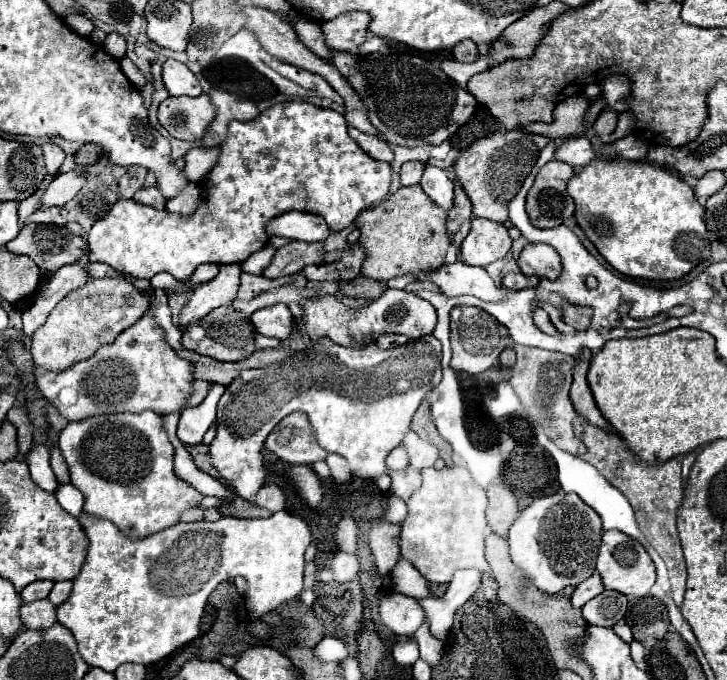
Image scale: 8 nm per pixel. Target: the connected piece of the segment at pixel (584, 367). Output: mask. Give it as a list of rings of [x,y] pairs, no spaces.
[[[581,350],[581,358],[575,360],[575,366],[573,366],[573,384],[571,384],[571,390],[569,390],[569,396],[571,396],[571,402],[573,402],[573,408],[591,424],[591,426],[597,426],[605,432],[611,432],[611,426],[609,422],[603,418],[603,414],[599,412],[595,400],[593,400],[593,394],[589,392],[589,386],[587,386],[587,370],[589,370],[589,360],[591,360],[591,352],[589,350]]]

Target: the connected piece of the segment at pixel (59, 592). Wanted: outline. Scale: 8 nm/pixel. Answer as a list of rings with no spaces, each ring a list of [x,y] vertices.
[[[57,582],[49,594],[49,600],[55,604],[55,606],[61,606],[71,594],[71,582]]]

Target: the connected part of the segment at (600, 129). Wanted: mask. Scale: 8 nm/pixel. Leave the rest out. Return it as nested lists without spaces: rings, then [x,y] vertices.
[[[603,110],[603,112],[599,114],[599,118],[597,118],[597,122],[593,124],[593,132],[595,132],[597,136],[601,136],[601,138],[609,136],[609,134],[615,130],[617,116],[619,116],[619,114],[613,112],[613,110]]]

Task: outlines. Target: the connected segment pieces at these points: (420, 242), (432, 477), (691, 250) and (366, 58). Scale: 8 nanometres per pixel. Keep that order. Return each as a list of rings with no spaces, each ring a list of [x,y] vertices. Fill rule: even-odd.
[[[419,184],[399,188],[391,198],[363,210],[355,218],[357,230],[361,232],[357,244],[365,250],[361,275],[389,282],[391,278],[417,274],[417,270],[437,270],[437,266],[443,266],[445,252],[449,248],[443,222],[445,212],[425,196]]]
[[[425,468],[421,488],[407,500],[409,514],[401,524],[401,558],[409,560],[427,582],[449,582],[459,568],[475,568],[483,560],[487,518],[485,492],[457,468]]]
[[[595,158],[591,164],[583,166],[571,180],[569,180],[569,196],[575,200],[575,220],[581,226],[581,230],[585,232],[585,236],[595,244],[595,248],[599,250],[599,254],[623,276],[631,276],[631,278],[647,278],[647,280],[679,280],[681,276],[685,276],[691,268],[695,268],[699,262],[709,258],[709,238],[705,234],[705,222],[703,222],[703,206],[695,200],[693,188],[689,184],[683,184],[683,180],[679,176],[675,176],[673,172],[659,168],[655,164],[649,162],[629,162],[623,158]]]
[[[333,52],[331,64],[341,72],[345,80],[357,90],[361,100],[365,102],[369,110],[369,120],[371,124],[379,130],[381,138],[389,144],[399,144],[399,146],[423,146],[423,144],[441,144],[449,136],[457,132],[459,126],[463,126],[475,112],[475,98],[465,92],[459,86],[453,86],[453,80],[447,78],[439,66],[431,64],[419,54],[349,54],[349,52]]]

